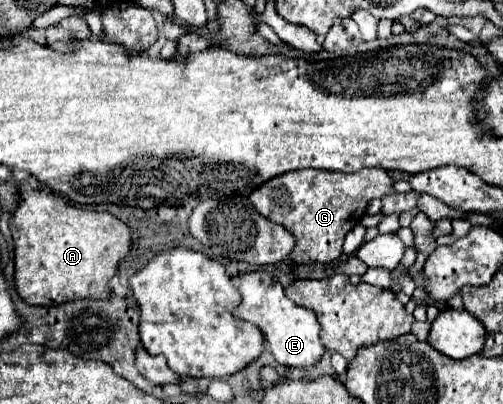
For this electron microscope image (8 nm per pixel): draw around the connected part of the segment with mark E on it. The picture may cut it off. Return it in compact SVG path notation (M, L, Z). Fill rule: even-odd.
M265 272L243 274L243 276L239 276L239 292L241 292L243 300L239 304L239 310L235 310L235 316L257 326L263 332L267 346L279 364L283 364L287 368L311 368L321 360L325 346L319 336L321 326L319 326L315 314L311 314L311 310L301 308L295 302L291 302L283 294L283 286L277 280L273 280Z

